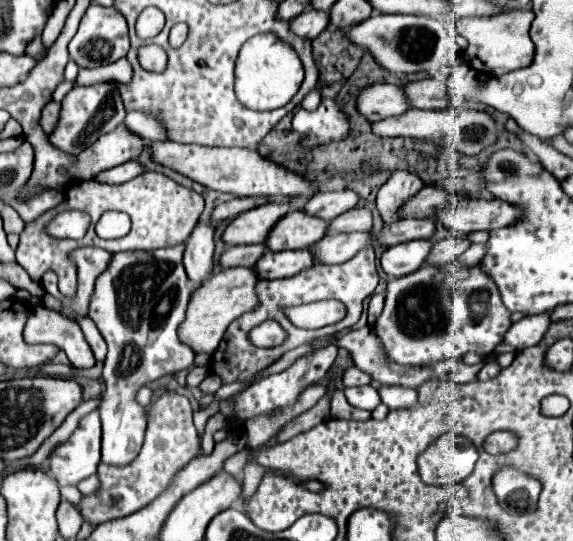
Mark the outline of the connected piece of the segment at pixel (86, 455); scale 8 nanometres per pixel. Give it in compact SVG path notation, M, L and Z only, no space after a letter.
M94 410L80 420L74 434L58 444L48 458L50 472L60 486L76 486L96 474L101 461L101 439L100 414Z

